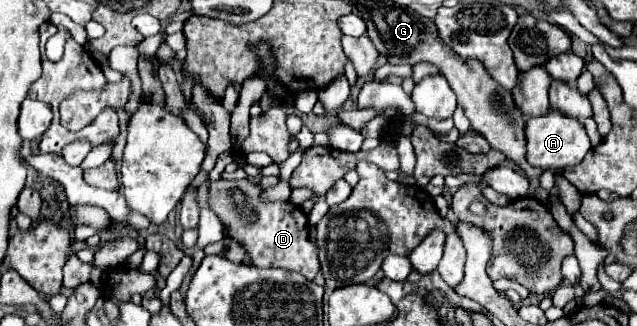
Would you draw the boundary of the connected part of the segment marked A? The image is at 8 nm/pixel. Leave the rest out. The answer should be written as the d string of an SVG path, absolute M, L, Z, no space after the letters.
M549 111L547 115L529 119L525 123L525 139L527 139L525 159L529 165L539 169L565 169L569 165L577 165L591 149L585 127L573 117L567 117L559 111Z

